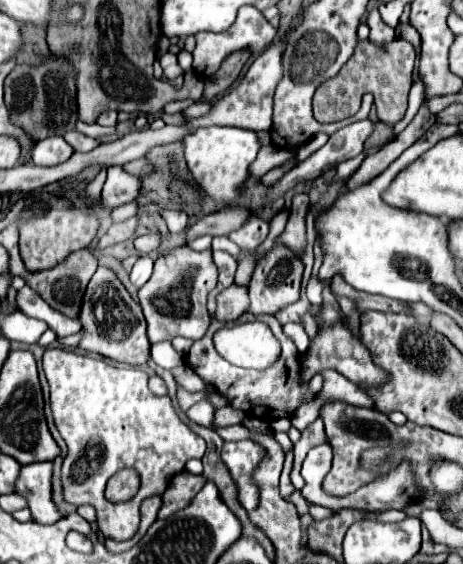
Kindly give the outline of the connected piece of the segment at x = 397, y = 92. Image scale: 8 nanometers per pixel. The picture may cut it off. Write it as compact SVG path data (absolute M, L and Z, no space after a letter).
M394 38L394 42L388 42L386 46L374 46L368 40L360 40L354 48L354 54L350 62L344 64L340 74L336 78L330 78L328 82L322 82L314 94L314 118L318 122L338 122L360 108L360 98L366 92L372 92L374 104L378 108L378 118L384 124L394 126L398 120L402 120L408 104L408 92L412 86L412 64L416 60L416 52L410 42L402 38Z

